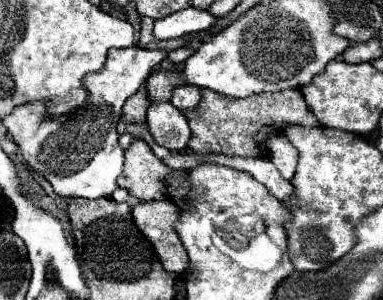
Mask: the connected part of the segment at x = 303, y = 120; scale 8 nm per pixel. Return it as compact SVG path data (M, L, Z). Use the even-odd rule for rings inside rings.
M201 89L201 101L195 109L181 111L191 127L189 149L195 153L225 153L241 157L261 157L265 155L265 141L269 135L279 133L283 123L295 123L303 127L317 125L317 119L307 109L303 95L297 89L287 89L279 93L261 93L255 97L235 99L223 97L211 89Z

